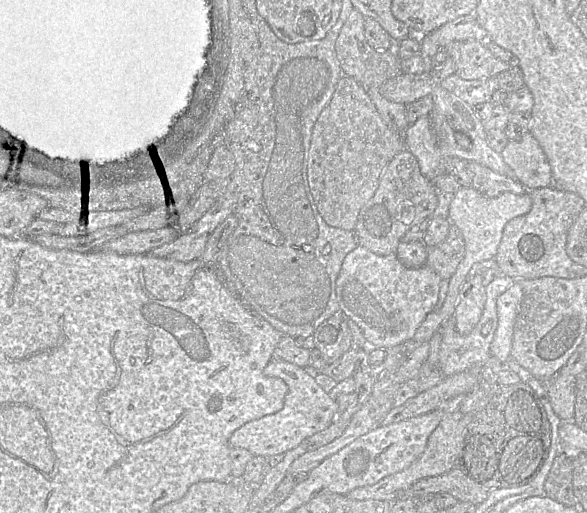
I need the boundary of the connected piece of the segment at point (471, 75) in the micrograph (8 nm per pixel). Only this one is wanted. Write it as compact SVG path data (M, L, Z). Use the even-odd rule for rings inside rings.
M455 41L447 45L445 50L455 63L455 74L464 80L494 78L512 66L496 58L484 42Z

